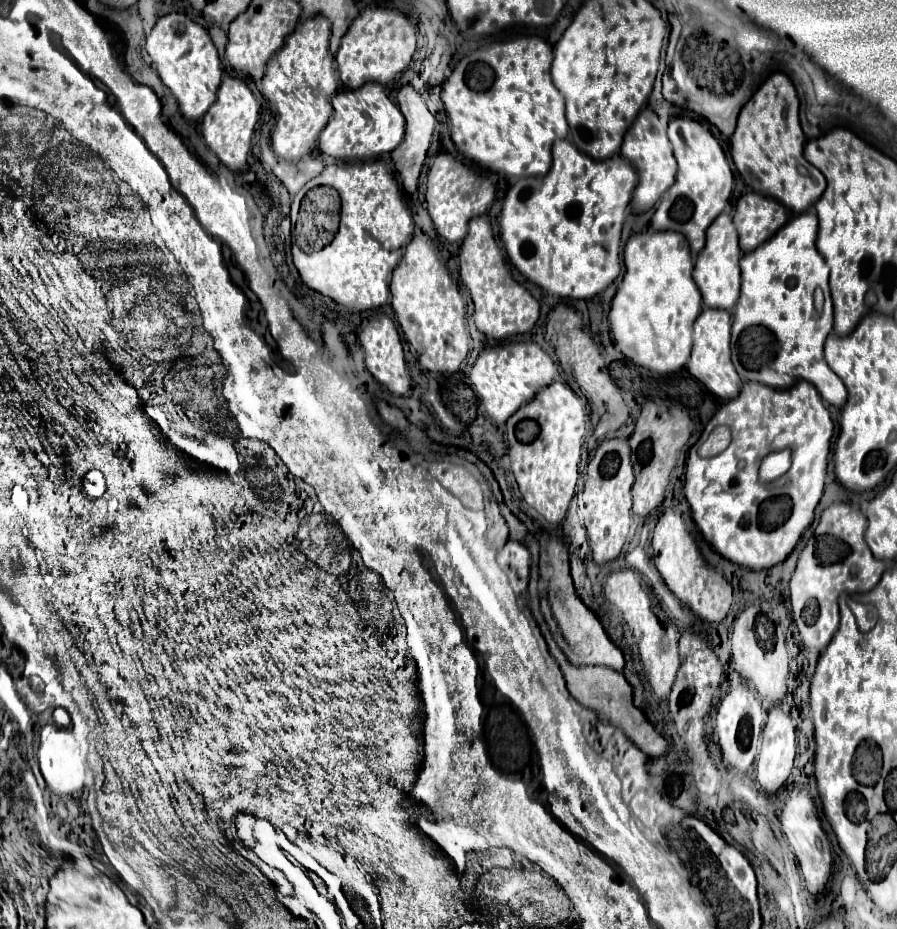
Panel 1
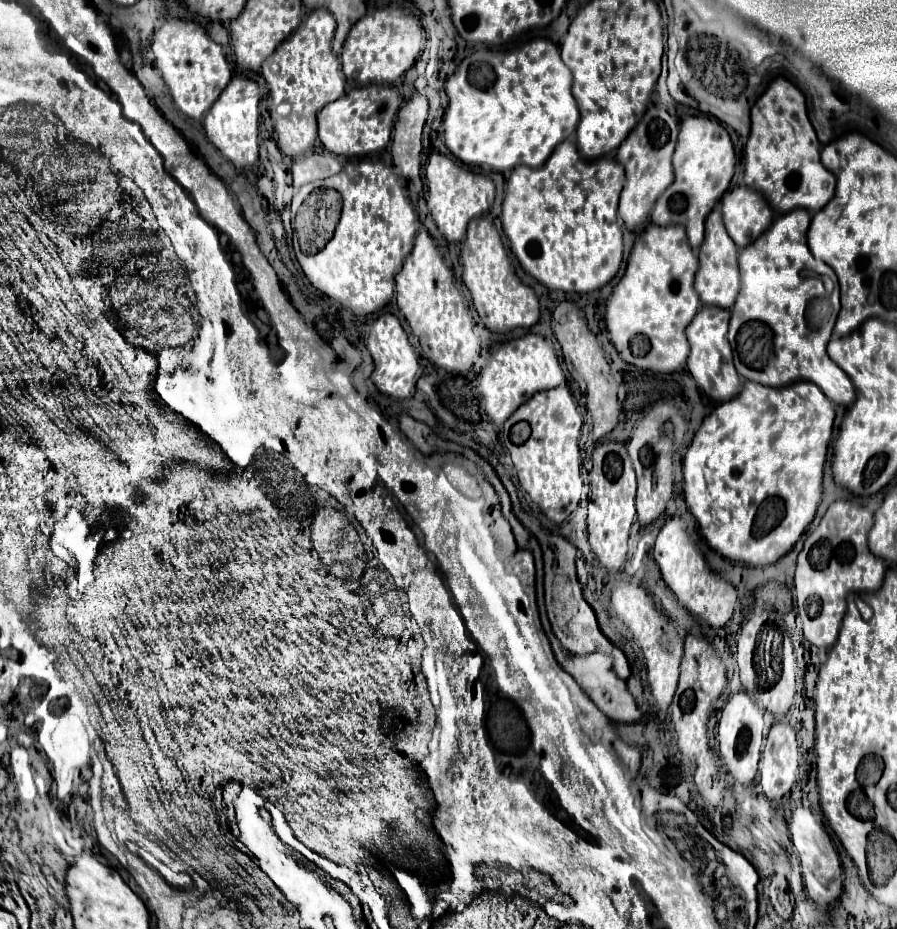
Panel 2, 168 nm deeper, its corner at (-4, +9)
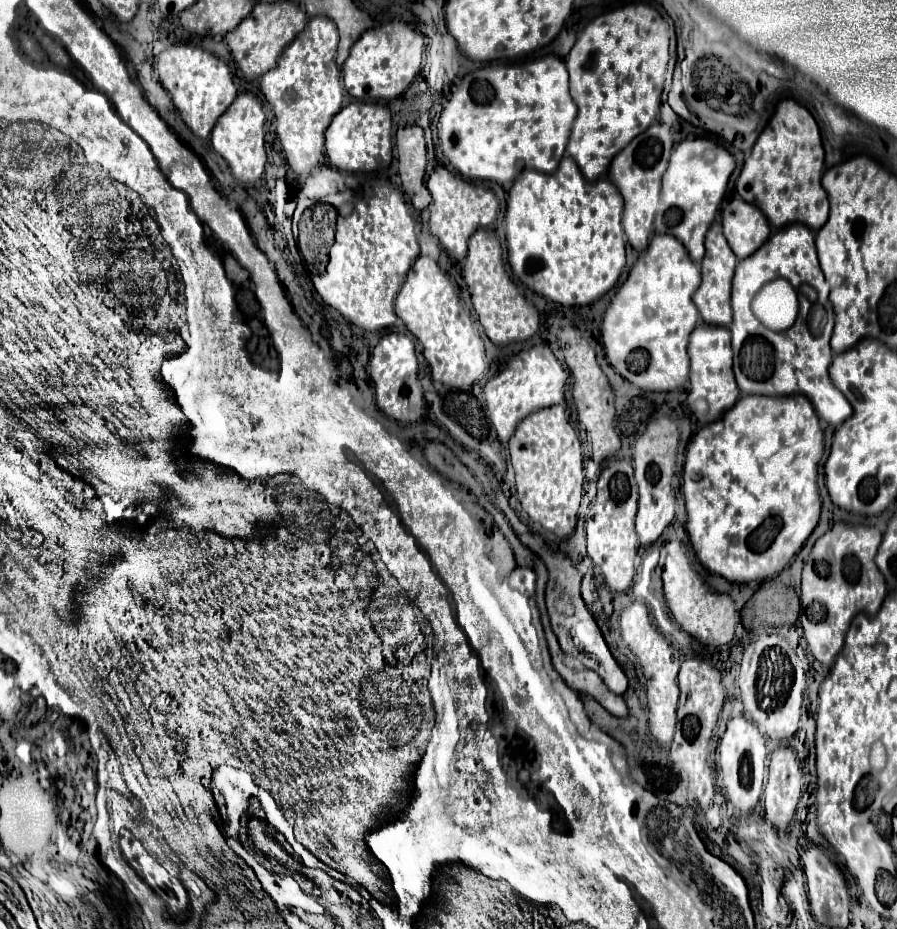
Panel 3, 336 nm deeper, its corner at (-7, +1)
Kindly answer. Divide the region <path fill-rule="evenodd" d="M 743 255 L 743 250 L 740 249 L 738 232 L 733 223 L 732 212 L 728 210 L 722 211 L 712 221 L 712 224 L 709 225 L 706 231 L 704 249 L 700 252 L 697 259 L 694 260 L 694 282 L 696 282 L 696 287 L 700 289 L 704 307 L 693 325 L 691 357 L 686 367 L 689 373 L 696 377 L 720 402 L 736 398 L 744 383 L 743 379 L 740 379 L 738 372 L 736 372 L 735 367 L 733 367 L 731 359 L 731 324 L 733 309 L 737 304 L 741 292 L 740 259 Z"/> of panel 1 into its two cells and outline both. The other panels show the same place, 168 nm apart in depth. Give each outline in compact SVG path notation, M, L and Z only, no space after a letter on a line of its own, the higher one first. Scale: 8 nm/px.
M722 211L709 225L706 231L704 249L694 260L694 282L696 282L696 287L700 289L705 307L721 308L733 313L741 292L740 259L743 255L738 232L733 223L732 212Z
M703 307L693 325L691 357L687 370L720 402L736 398L744 383L731 359L731 324L733 313L721 308Z

